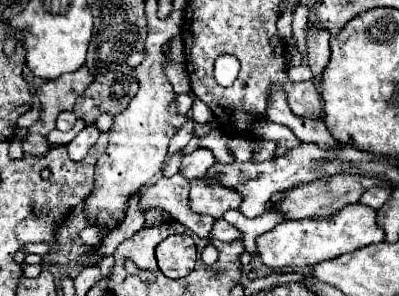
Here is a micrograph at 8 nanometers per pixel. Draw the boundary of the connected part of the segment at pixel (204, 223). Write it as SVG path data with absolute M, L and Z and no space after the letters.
M176 174L170 178L160 178L152 186L144 186L142 190L142 206L148 208L162 208L170 212L174 220L178 220L182 226L190 228L194 234L202 238L210 238L210 226L214 218L198 216L188 206L188 192L190 192L190 180Z

